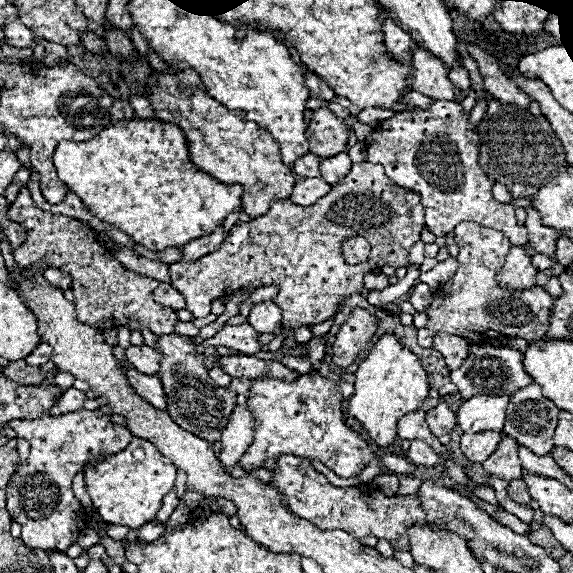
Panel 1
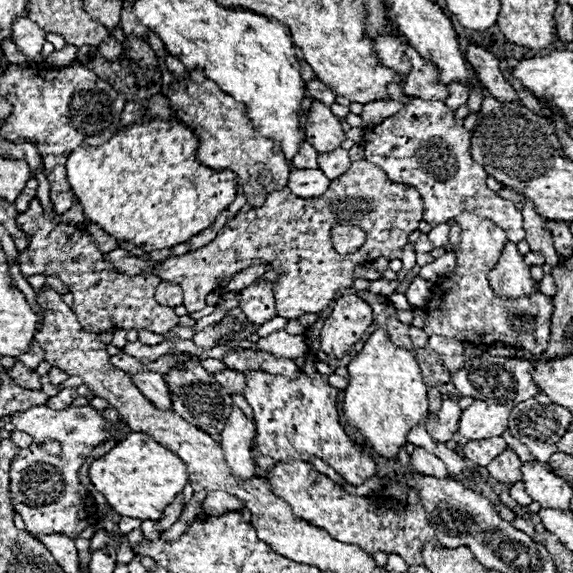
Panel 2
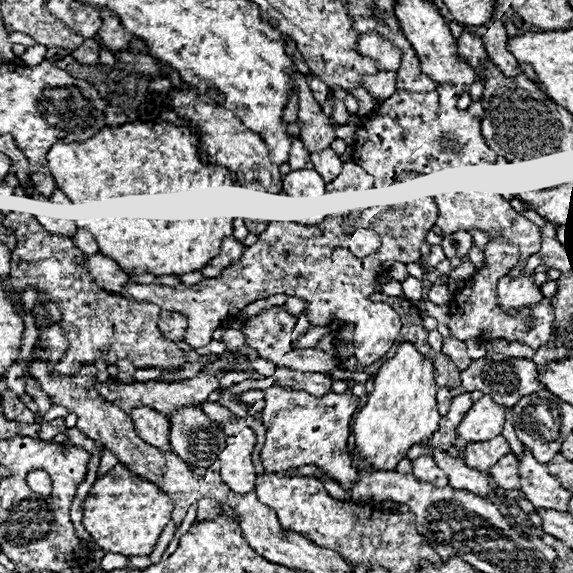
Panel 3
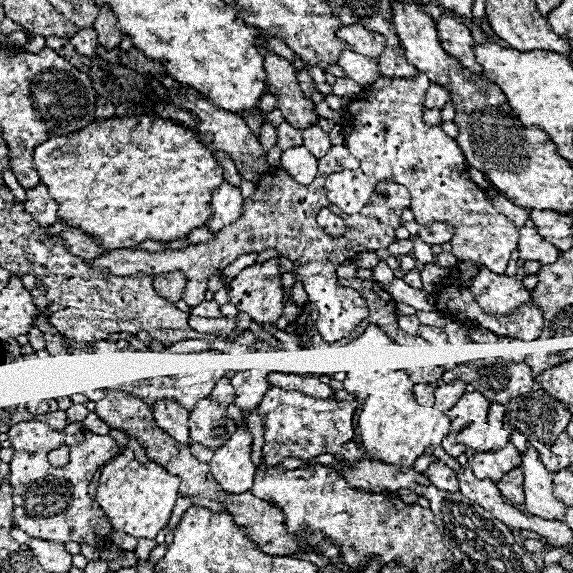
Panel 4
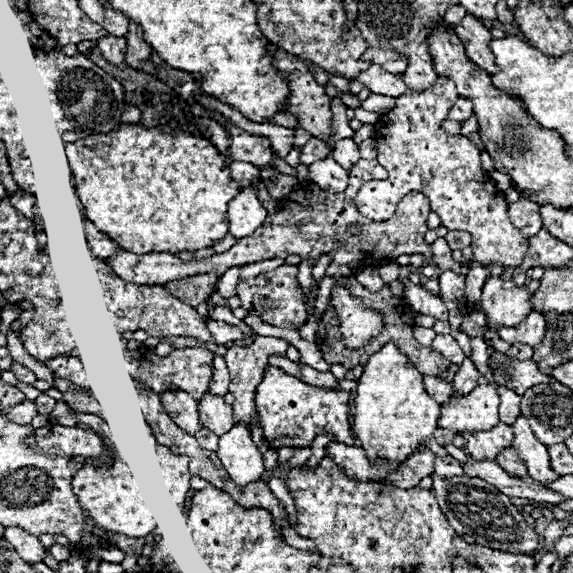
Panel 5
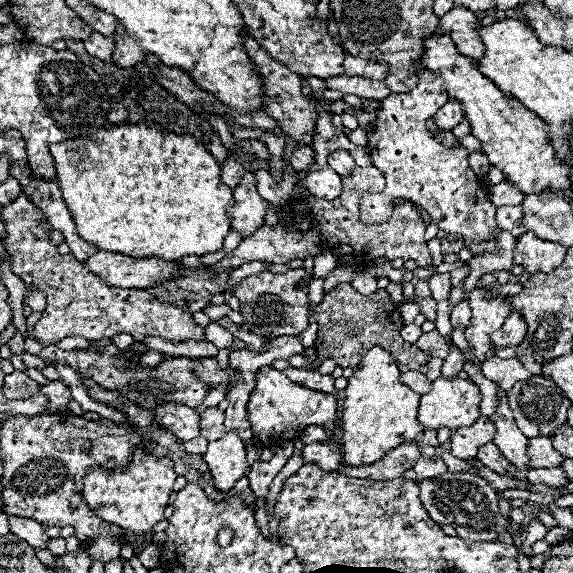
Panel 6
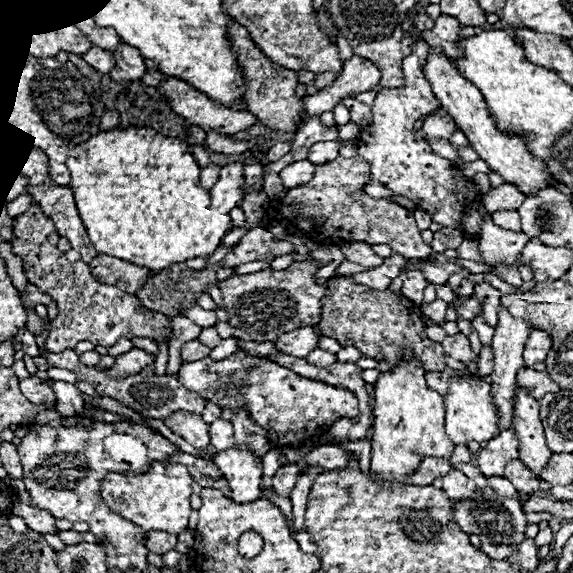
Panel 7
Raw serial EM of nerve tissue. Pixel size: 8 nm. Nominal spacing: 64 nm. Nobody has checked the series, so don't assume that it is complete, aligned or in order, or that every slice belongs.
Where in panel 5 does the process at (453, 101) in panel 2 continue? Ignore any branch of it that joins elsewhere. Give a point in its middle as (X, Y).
(463, 111)

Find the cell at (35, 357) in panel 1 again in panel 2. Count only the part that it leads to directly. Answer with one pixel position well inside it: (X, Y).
(32, 358)

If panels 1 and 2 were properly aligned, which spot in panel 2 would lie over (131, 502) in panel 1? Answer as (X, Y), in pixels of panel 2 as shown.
(139, 494)

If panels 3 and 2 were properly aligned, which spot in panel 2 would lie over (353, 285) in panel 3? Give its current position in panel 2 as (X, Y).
(328, 277)

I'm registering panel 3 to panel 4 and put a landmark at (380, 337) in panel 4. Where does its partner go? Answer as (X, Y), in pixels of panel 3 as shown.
(410, 356)

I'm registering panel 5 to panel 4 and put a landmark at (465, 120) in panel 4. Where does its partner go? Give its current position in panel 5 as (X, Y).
(489, 123)

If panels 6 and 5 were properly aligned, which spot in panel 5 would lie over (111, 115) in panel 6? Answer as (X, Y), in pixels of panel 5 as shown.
(124, 116)

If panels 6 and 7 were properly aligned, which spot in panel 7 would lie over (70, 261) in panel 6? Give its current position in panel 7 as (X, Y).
(81, 268)

